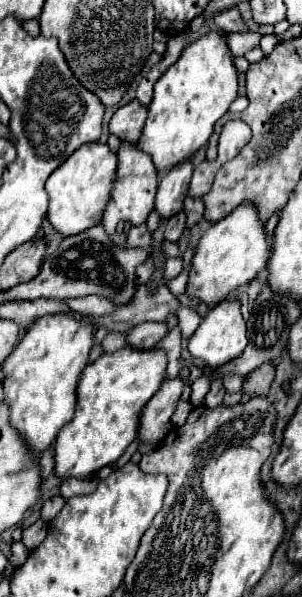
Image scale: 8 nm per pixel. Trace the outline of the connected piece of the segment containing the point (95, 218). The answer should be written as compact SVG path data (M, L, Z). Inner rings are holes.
M92 142L80 146L66 162L62 162L48 178L48 222L62 236L74 236L100 224L100 216L104 212L104 204L108 204L108 196L112 192L112 176L116 170L118 158L110 152L108 144Z

